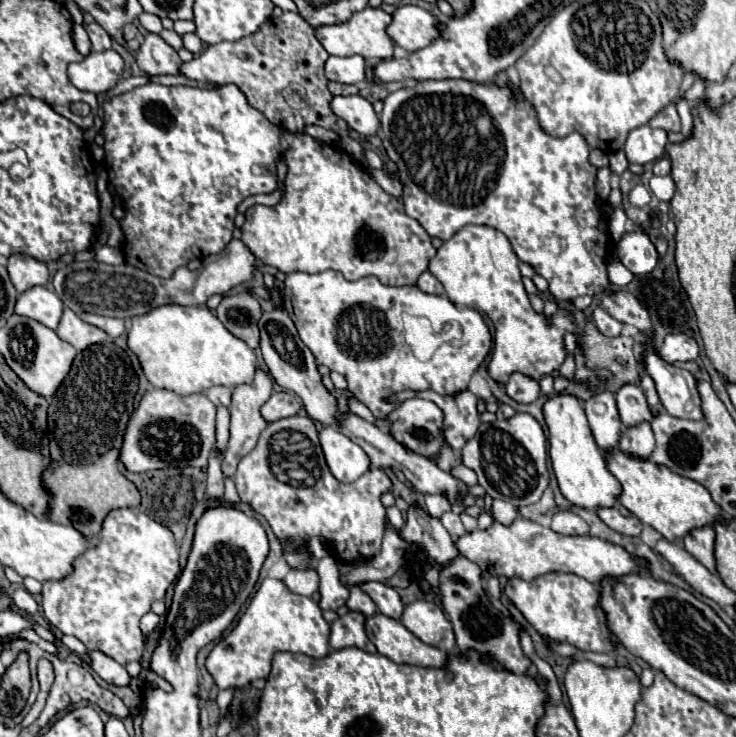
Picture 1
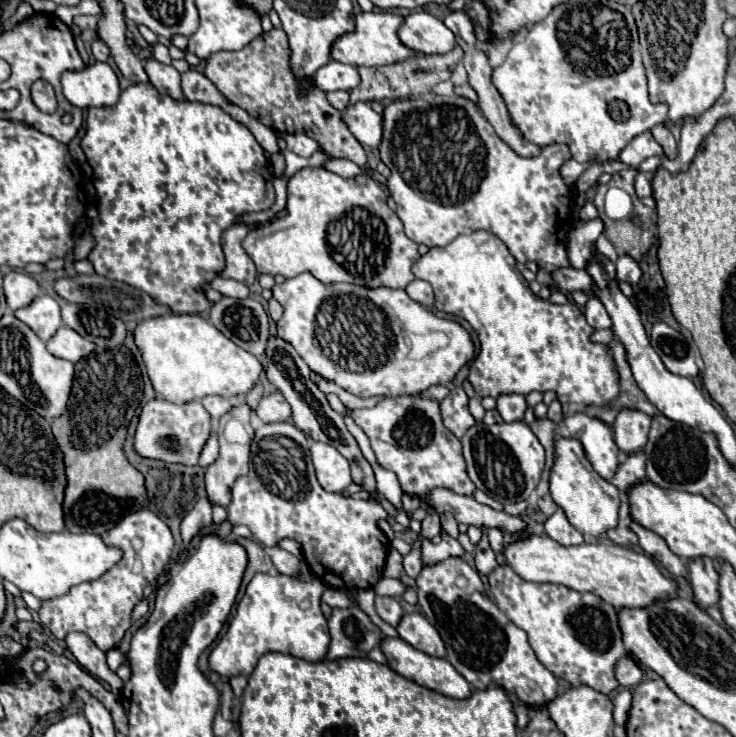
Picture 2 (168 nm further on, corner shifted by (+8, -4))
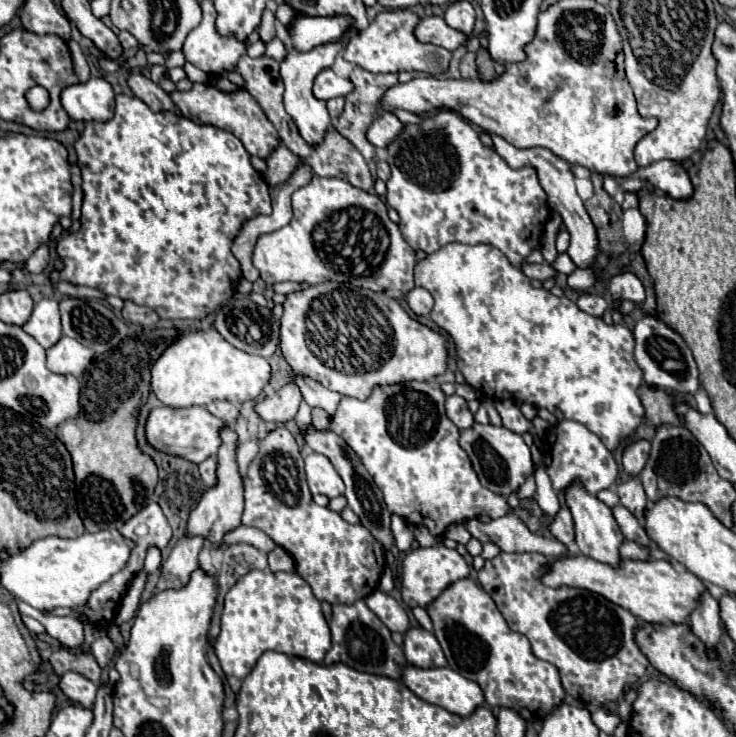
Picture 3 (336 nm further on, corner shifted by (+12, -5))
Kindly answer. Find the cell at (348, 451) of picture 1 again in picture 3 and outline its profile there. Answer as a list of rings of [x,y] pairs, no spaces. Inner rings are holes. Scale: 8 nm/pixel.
[[[310,452],[304,462],[306,462],[306,480],[314,492],[320,492],[328,498],[344,494],[344,482],[324,454]]]

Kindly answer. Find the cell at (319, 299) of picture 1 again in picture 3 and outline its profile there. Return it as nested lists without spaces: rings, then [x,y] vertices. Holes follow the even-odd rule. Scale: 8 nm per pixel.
[[[322,282],[286,294],[282,306],[284,314],[280,318],[280,350],[286,362],[296,374],[308,376],[342,396],[366,400],[376,386],[404,384],[412,380],[428,382],[430,378],[444,374],[448,368],[446,338],[410,318],[408,312],[386,294],[356,286],[340,286],[338,282]]]

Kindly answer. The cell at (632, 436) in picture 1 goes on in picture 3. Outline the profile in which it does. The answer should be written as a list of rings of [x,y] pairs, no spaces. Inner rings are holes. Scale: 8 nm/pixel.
[[[630,476],[626,480],[620,480],[616,484],[616,494],[620,498],[620,504],[626,506],[638,520],[642,520],[644,510],[648,506],[648,498],[646,492],[642,488],[642,482],[638,476]]]

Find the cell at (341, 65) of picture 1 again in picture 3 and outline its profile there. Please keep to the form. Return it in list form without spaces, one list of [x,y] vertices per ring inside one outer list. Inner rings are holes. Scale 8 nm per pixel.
[[[324,68],[316,80],[314,80],[314,96],[320,100],[328,100],[328,98],[336,98],[336,96],[346,96],[354,90],[354,84],[348,78],[340,78],[332,72],[332,68]]]

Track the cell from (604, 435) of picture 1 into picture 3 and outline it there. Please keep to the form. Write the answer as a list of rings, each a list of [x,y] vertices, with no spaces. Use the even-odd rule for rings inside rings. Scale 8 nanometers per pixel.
[[[560,420],[546,432],[542,440],[542,456],[546,472],[556,490],[564,490],[574,480],[580,480],[590,494],[598,494],[600,490],[610,488],[618,478],[618,464],[612,452],[602,444],[596,434],[592,434],[586,426],[574,420]]]

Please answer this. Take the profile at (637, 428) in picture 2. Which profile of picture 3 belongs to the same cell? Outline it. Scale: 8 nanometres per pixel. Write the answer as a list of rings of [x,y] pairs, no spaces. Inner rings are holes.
[[[638,440],[638,442],[628,444],[624,448],[624,452],[622,452],[624,472],[640,474],[640,470],[644,468],[644,462],[648,460],[648,450],[650,450],[650,442],[648,440]]]

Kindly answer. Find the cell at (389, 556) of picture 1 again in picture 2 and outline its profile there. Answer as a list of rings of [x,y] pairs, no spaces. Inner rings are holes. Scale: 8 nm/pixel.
[[[256,573],[252,577],[252,581],[248,583],[246,593],[236,607],[236,615],[232,617],[226,635],[220,639],[220,643],[210,653],[210,669],[220,673],[222,677],[236,677],[236,675],[250,677],[258,659],[270,651],[280,651],[280,653],[294,655],[294,657],[300,657],[306,661],[322,661],[326,657],[328,645],[330,645],[326,617],[322,615],[322,609],[320,609],[320,597],[322,597],[324,589],[326,589],[326,585],[320,579],[304,581],[304,579],[288,577],[288,575],[272,577],[268,573]]]

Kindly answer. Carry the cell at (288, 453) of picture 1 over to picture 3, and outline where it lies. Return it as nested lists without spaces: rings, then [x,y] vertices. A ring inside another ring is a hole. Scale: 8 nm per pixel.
[[[284,426],[268,430],[258,438],[258,454],[248,466],[244,488],[246,508],[240,524],[262,530],[288,550],[296,562],[296,572],[312,586],[318,600],[330,604],[354,602],[378,588],[384,570],[382,544],[364,526],[352,526],[340,512],[314,504],[306,484],[302,450]]]

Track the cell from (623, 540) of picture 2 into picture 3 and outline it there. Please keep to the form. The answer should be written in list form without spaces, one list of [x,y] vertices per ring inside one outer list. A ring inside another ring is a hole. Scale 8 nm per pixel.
[[[624,540],[622,546],[620,546],[620,556],[622,558],[640,558],[640,560],[644,560],[644,558],[648,558],[648,554],[650,554],[650,550],[646,546],[640,546],[632,540]]]

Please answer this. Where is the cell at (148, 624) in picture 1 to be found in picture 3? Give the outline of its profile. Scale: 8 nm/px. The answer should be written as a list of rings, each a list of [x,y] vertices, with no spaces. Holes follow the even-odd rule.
[[[152,548],[148,550],[146,554],[146,562],[144,562],[144,572],[150,576],[152,572],[158,572],[160,568],[160,562],[162,562],[162,556],[160,556],[160,550],[158,548]]]

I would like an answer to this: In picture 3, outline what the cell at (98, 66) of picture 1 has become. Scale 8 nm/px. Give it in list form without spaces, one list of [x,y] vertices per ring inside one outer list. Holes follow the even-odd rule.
[[[90,78],[88,82],[78,82],[78,84],[66,86],[62,90],[62,106],[72,120],[84,120],[84,122],[108,120],[108,118],[112,118],[112,106],[114,106],[112,84],[104,78]]]

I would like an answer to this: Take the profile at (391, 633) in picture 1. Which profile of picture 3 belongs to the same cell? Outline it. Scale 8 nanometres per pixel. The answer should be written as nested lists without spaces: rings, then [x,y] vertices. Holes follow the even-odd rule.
[[[406,664],[402,668],[400,680],[404,686],[408,686],[422,700],[442,706],[444,710],[458,714],[458,716],[468,716],[468,714],[472,714],[472,710],[476,706],[484,704],[484,694],[480,694],[480,686],[476,686],[476,682],[460,676],[458,672],[454,672],[448,666],[444,666],[444,668],[416,668],[412,664]]]

